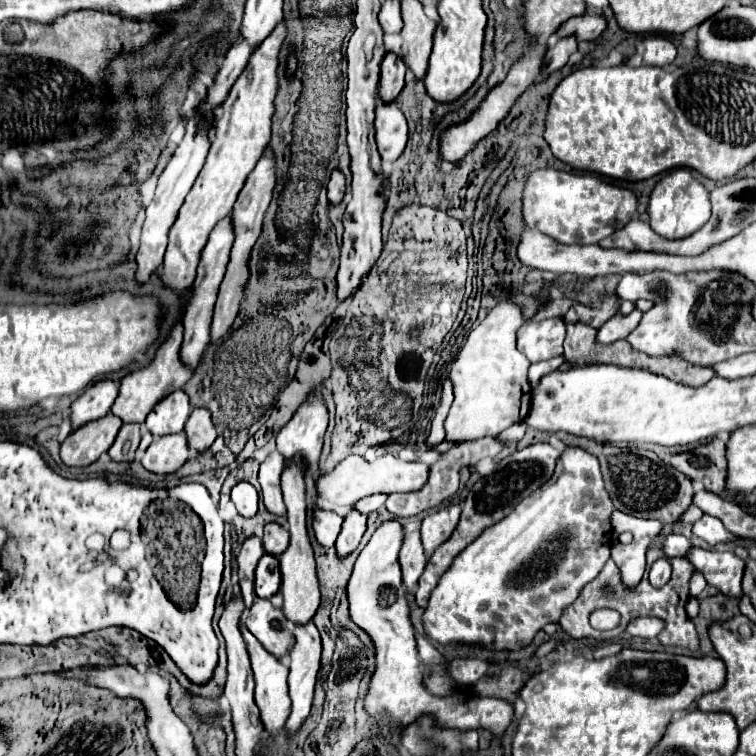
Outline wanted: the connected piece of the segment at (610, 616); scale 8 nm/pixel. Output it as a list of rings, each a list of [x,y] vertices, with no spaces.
[[[598,609],[590,616],[590,624],[598,630],[610,630],[620,622],[620,615],[612,609]]]

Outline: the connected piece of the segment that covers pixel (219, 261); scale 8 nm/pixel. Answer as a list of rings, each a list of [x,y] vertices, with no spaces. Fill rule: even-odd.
[[[230,216],[224,218],[222,222],[216,224],[216,228],[212,230],[206,248],[202,250],[202,260],[198,266],[198,276],[194,280],[192,286],[192,296],[184,314],[184,344],[182,344],[182,360],[190,366],[196,368],[200,362],[200,356],[204,352],[204,348],[210,342],[210,316],[214,316],[214,304],[216,304],[216,294],[218,294],[218,286],[222,282],[226,264],[228,264],[228,254],[234,242],[234,232],[232,232],[232,224],[230,224]]]

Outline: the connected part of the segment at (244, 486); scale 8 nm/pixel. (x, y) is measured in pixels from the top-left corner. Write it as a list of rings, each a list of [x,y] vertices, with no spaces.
[[[238,482],[232,488],[232,502],[244,518],[252,518],[258,512],[258,492],[250,482]]]

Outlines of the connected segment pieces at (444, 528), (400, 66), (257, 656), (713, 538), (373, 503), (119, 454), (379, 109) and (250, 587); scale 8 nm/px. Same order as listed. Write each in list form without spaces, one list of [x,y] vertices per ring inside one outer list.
[[[450,504],[434,514],[428,514],[422,520],[422,544],[426,556],[430,556],[440,544],[444,544],[450,538],[460,520],[460,512],[462,512],[460,504]]]
[[[388,52],[382,60],[380,90],[378,90],[380,100],[396,100],[396,96],[404,88],[404,74],[406,74],[404,62]]]
[[[240,620],[238,630],[242,632],[242,638],[246,640],[246,650],[250,656],[250,664],[252,664],[252,672],[254,672],[254,682],[256,682],[256,706],[260,708],[260,716],[262,716],[262,724],[266,728],[266,732],[280,732],[288,714],[290,714],[290,696],[288,696],[288,686],[286,686],[286,678],[288,678],[288,668],[282,666],[270,652],[266,652],[262,648],[262,644],[244,628],[244,622]]]
[[[704,514],[704,516],[694,524],[694,534],[712,546],[720,542],[737,543],[743,540],[743,538],[739,536],[730,534],[718,518],[708,516],[708,514]]]
[[[374,494],[374,496],[368,496],[368,498],[358,500],[354,506],[358,506],[358,510],[360,510],[360,512],[370,514],[370,512],[374,512],[374,510],[382,508],[382,506],[384,506],[384,502],[386,502],[386,498],[388,498],[386,494]]]
[[[122,424],[108,454],[116,462],[122,462],[122,460],[132,462],[138,444],[140,444],[140,424]]]
[[[378,100],[376,106],[376,144],[382,162],[392,164],[400,158],[408,142],[408,126],[404,114],[396,104],[384,104]]]
[[[250,536],[242,542],[240,546],[240,554],[236,558],[238,562],[238,576],[240,576],[240,586],[242,590],[246,590],[242,596],[244,596],[244,602],[246,602],[246,608],[252,606],[252,596],[254,596],[254,568],[258,564],[258,560],[266,554],[264,550],[264,544],[258,536]]]

